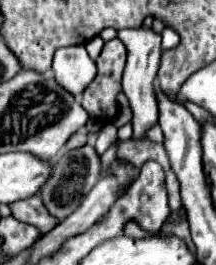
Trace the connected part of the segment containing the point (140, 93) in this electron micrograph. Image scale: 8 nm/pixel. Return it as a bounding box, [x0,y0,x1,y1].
[119,27,161,137]

